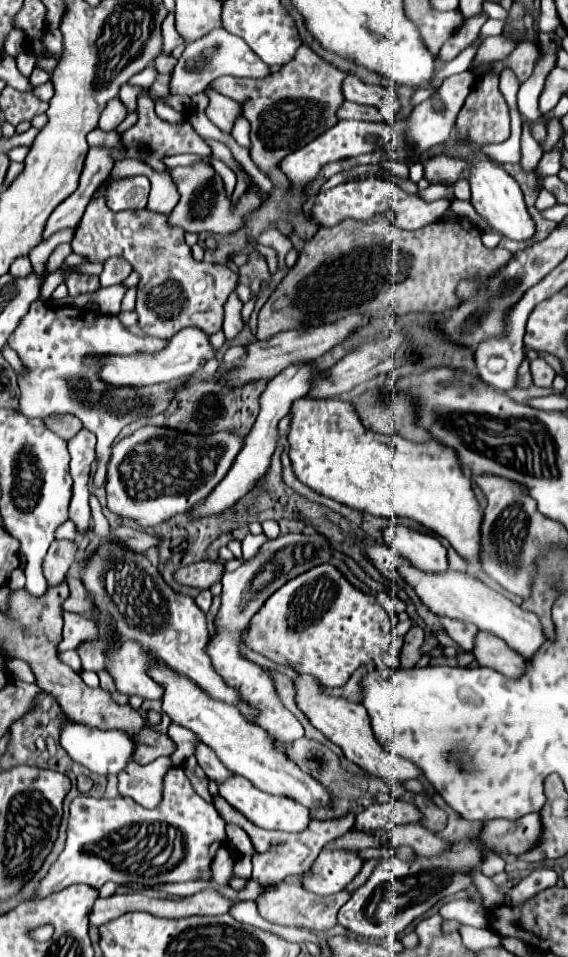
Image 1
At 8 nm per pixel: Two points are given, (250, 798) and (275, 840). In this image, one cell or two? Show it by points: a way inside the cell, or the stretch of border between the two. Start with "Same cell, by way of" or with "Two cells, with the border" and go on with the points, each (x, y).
Two cells, with the border (218, 795), (224, 798), (225, 802), (228, 802), (232, 807), (240, 811), (252, 823), (264, 829), (300, 832), (308, 827), (311, 819)

